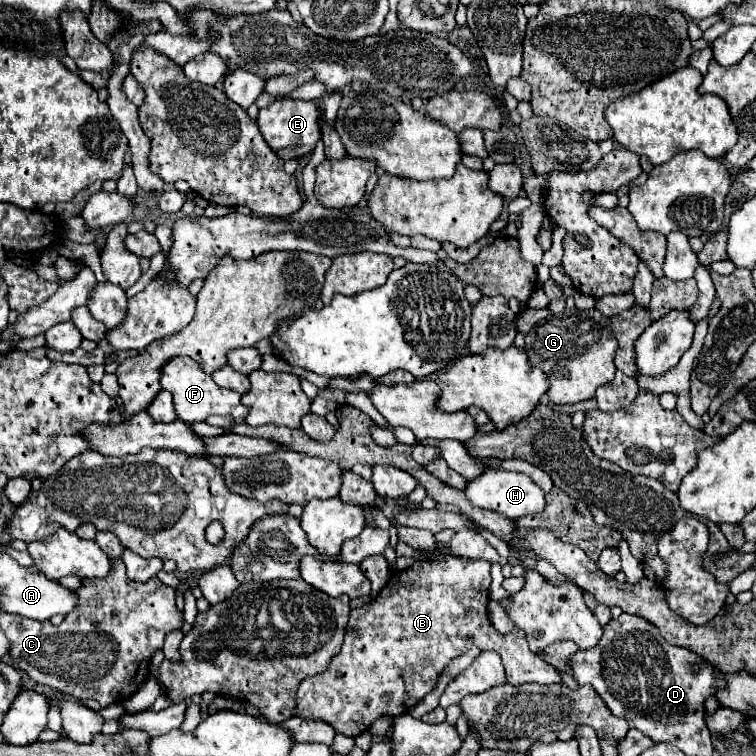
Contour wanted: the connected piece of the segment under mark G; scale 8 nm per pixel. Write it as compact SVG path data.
M566 310L564 314L550 314L550 318L544 318L544 322L538 322L528 334L526 334L526 352L528 360L532 366L540 368L548 378L550 378L550 390L548 398L554 404L574 404L582 402L594 396L596 388L612 382L616 366L614 366L614 356L616 356L616 338L610 328L610 318L600 314L598 310Z

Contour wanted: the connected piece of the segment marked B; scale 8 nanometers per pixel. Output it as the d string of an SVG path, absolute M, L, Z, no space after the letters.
M442 558L436 562L414 564L408 570L398 570L390 576L382 592L366 606L354 608L350 612L348 630L344 634L342 650L332 658L328 670L318 676L306 678L296 692L296 714L304 720L322 720L332 724L336 734L352 736L366 732L374 720L382 716L400 716L416 706L436 684L444 666L470 650L472 646L480 650L496 650L500 654L506 684L522 686L524 682L536 684L556 684L560 674L554 666L546 664L540 654L534 654L528 648L522 630L512 634L500 634L488 622L488 588L490 588L490 562L484 560L466 560L466 558Z

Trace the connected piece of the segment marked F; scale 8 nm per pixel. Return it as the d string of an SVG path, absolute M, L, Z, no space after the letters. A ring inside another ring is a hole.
M176 356L176 358L170 358L164 366L162 366L162 372L160 372L160 386L162 390L168 390L174 398L174 410L176 410L176 416L188 424L194 424L194 422L204 422L208 416L212 414L218 414L218 416L226 416L226 414L232 414L234 420L244 420L246 414L248 414L248 408L240 402L240 394L234 392L234 390L226 390L226 388L220 388L210 374L206 374L192 358L188 356Z

